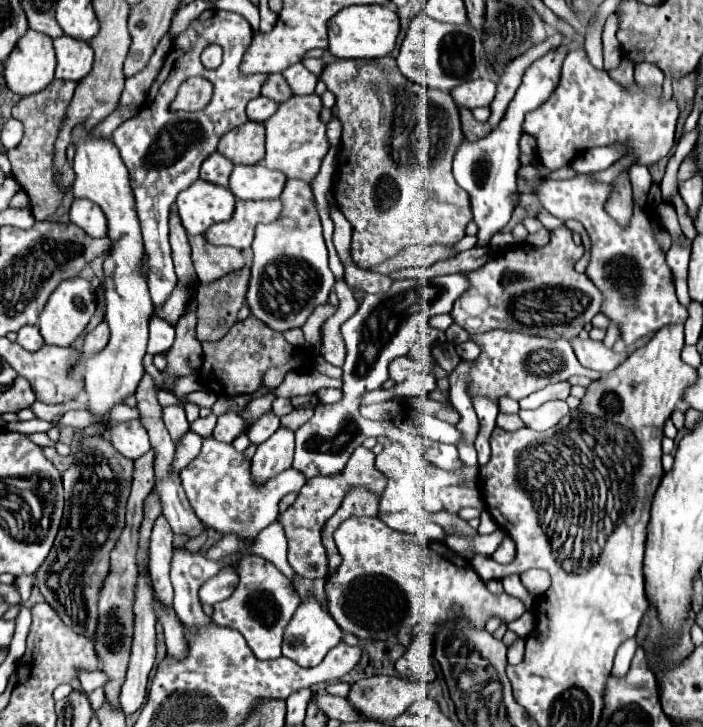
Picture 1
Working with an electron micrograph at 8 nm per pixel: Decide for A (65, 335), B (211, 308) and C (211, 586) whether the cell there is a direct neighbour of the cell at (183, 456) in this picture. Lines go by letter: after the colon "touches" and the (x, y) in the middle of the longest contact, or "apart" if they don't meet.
A: apart
B: apart
C: apart

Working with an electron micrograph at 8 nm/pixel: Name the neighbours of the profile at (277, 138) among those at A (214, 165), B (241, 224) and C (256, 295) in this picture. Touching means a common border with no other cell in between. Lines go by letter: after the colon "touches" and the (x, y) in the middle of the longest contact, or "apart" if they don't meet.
A: apart
B: apart
C: touches (299, 179)

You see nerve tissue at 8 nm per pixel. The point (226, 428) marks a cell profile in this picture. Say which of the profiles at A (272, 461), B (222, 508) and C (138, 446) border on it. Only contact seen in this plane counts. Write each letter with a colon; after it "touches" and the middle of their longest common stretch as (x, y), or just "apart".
A: apart
B: touches (220, 441)
C: apart

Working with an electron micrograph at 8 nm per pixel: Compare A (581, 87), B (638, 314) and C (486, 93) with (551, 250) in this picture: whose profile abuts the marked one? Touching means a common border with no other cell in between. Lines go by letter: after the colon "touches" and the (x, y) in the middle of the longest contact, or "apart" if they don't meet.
A: apart
B: touches (596, 288)
C: apart

